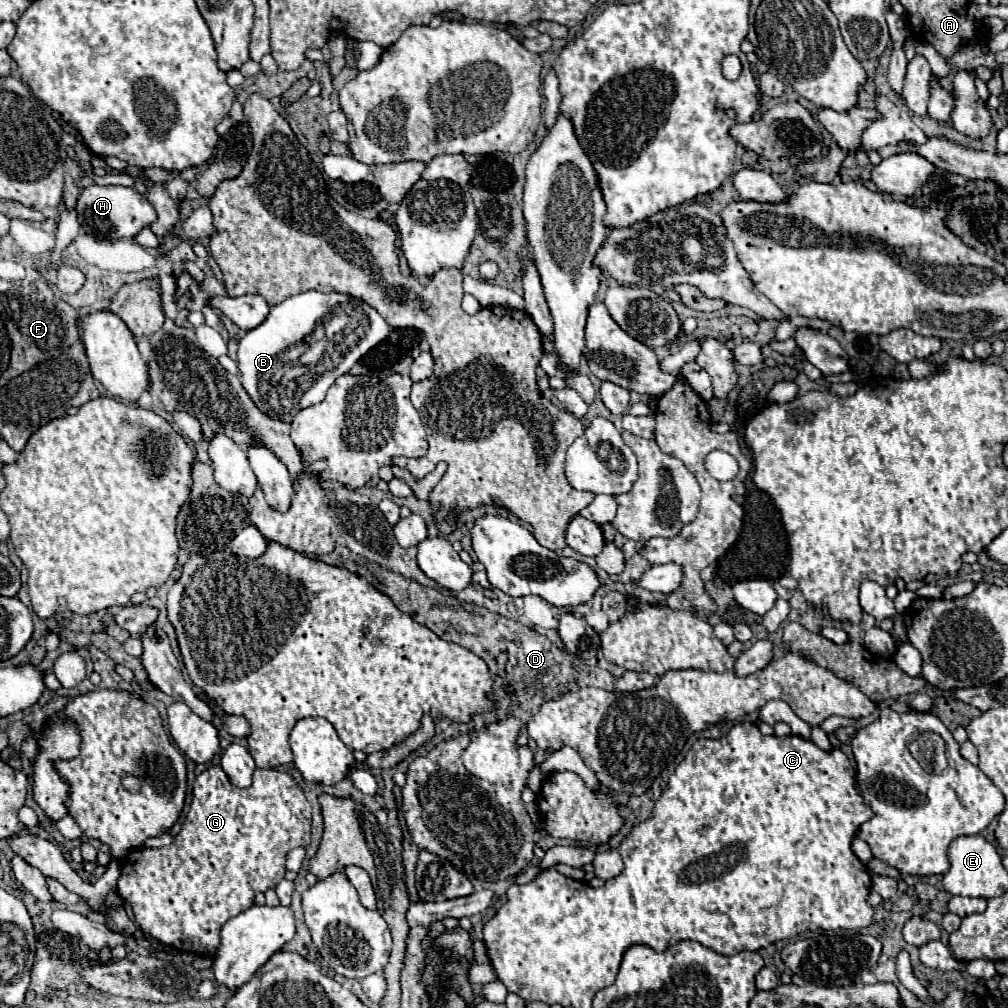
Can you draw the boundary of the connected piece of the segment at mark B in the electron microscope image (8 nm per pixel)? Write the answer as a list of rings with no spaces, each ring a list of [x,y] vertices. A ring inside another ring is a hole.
[[[302,292],[270,308],[268,318],[238,344],[242,386],[270,418],[292,422],[302,410],[326,398],[334,380],[390,334],[388,322],[364,300],[338,292]]]

